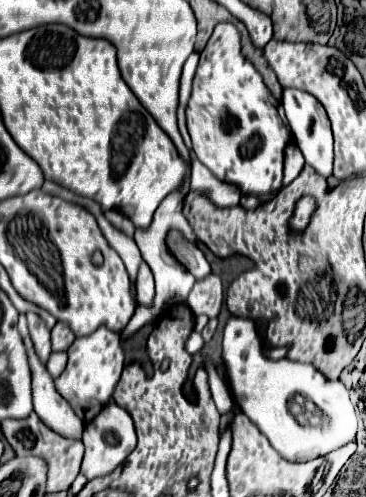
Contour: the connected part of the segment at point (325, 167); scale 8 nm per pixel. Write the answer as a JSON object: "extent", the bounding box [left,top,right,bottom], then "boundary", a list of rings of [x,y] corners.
{"extent":[281,88,333,176],"boundary":[[[285,88],[281,102],[285,108],[285,116],[289,120],[291,132],[295,136],[295,142],[305,156],[305,162],[309,166],[313,166],[321,176],[331,176],[331,170],[333,170],[333,134],[331,134],[331,124],[329,124],[327,112],[321,106],[321,102],[315,96],[311,96],[309,92],[303,92],[297,88]]]}

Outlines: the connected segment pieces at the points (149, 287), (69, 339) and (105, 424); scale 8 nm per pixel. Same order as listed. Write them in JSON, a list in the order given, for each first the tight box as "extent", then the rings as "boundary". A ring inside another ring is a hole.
[{"extent":[135,262,155,304],"boundary":[[[141,262],[141,266],[139,266],[135,290],[137,290],[139,304],[151,304],[151,296],[155,296],[155,288],[153,288],[153,274],[145,262]]]},{"extent":[51,322,75,352],"boundary":[[[57,322],[55,328],[51,330],[51,342],[53,342],[53,352],[59,352],[59,350],[67,350],[75,340],[75,334],[69,330],[67,324],[63,322]]]},{"extent":[81,400,137,480],"boundary":[[[113,400],[107,406],[103,406],[101,414],[97,414],[93,422],[85,424],[83,444],[85,444],[85,458],[81,464],[81,474],[87,480],[93,480],[93,478],[99,478],[99,476],[113,472],[137,446],[135,426],[133,426],[133,420],[127,414],[127,410],[117,406]]]}]

